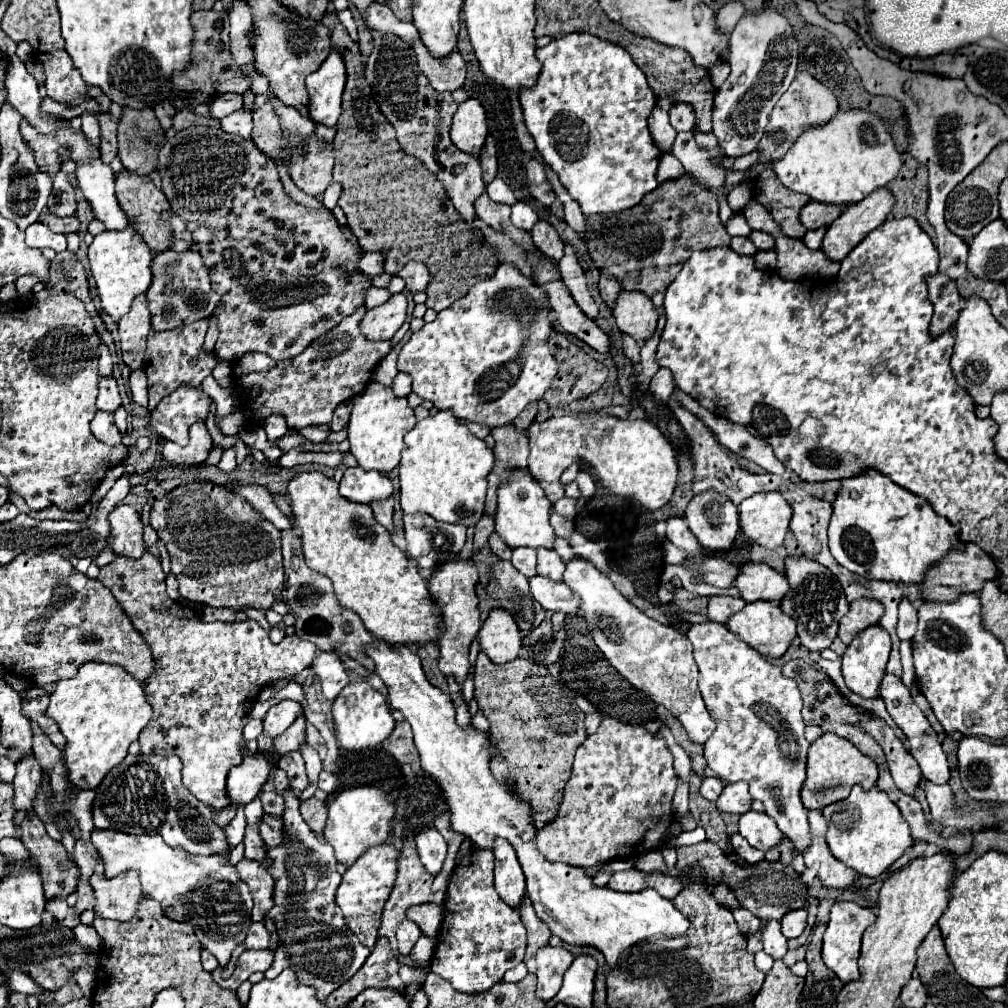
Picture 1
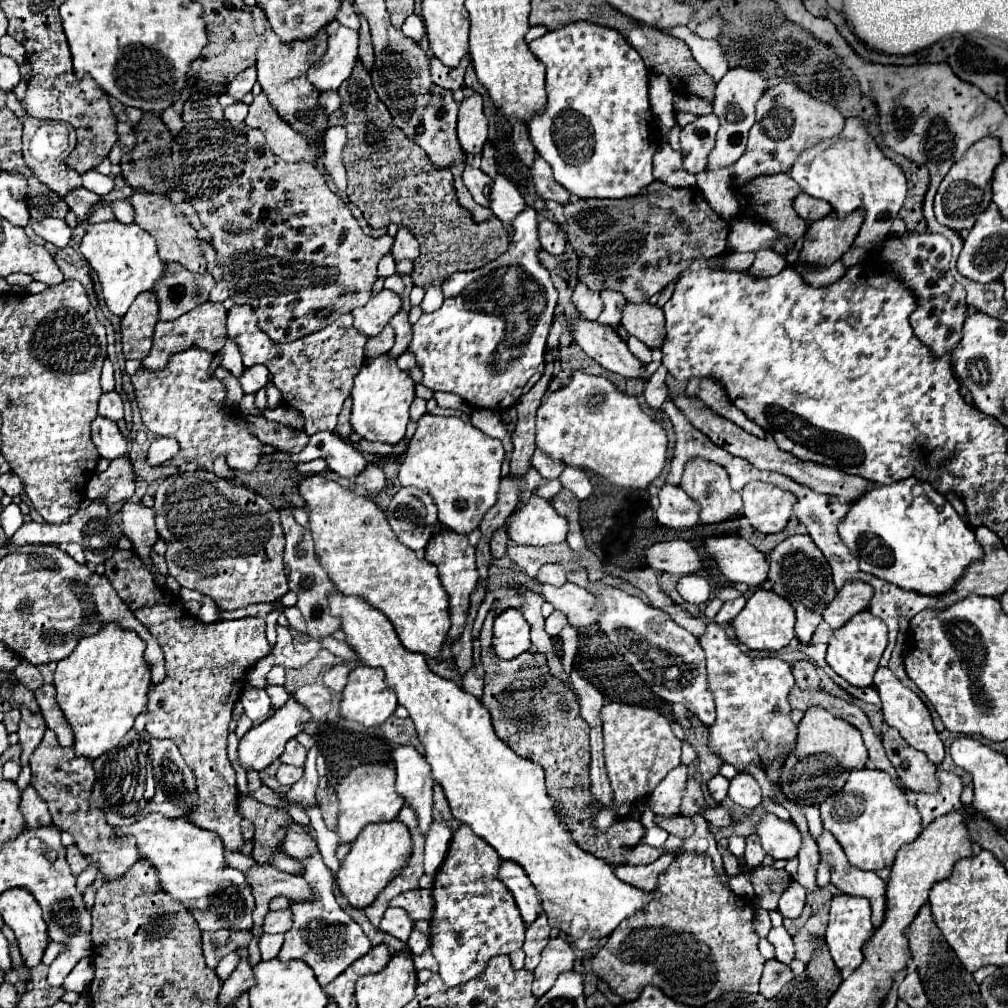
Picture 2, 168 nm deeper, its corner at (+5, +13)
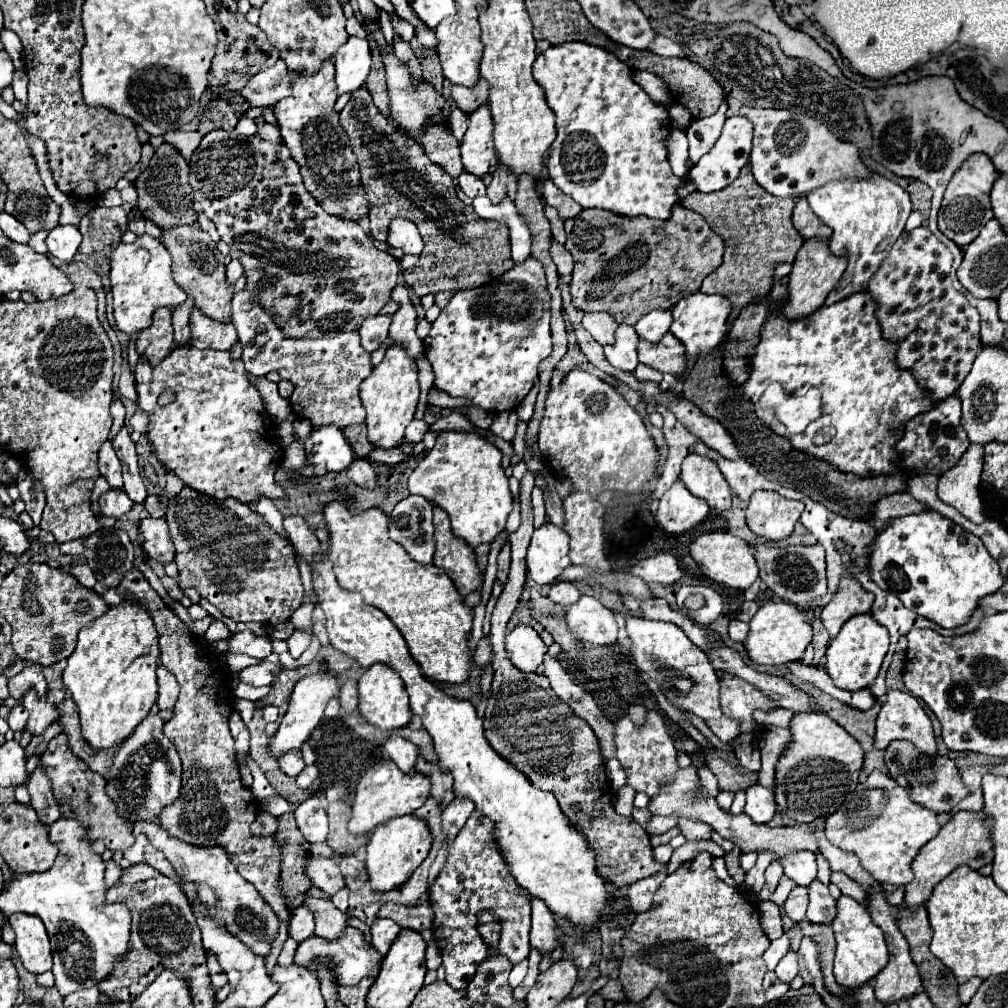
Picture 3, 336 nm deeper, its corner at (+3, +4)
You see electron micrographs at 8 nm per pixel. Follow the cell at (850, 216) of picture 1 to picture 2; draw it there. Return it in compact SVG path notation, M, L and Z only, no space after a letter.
M852 211L846 217L838 217L838 213L830 213L816 223L810 223L804 245L802 245L802 261L812 263L816 267L832 265L840 259L844 251L848 251L862 227L864 211Z

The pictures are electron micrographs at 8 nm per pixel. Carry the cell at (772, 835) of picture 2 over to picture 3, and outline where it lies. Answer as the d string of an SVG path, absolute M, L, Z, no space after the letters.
M798 852L798 856L786 856L780 860L784 866L784 874L794 880L798 886L810 886L816 880L816 856L812 852Z

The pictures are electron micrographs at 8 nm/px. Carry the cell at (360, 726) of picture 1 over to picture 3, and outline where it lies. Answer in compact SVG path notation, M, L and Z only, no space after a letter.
M386 664L370 666L358 682L358 692L360 692L360 714L372 726L382 728L382 730L394 730L394 728L402 728L402 726L410 724L412 710L408 704L408 692L406 692L398 672L392 670L390 666L386 666Z

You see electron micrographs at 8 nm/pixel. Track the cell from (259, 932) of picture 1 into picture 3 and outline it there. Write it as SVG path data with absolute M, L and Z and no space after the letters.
M304 904L300 908L296 908L292 912L288 934L290 934L290 938L294 938L298 942L310 938L314 934L314 912L308 910Z

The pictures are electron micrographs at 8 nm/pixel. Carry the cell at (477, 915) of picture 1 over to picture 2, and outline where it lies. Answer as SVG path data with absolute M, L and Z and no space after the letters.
M460 825L450 841L448 855L436 873L432 897L434 915L430 927L430 951L438 961L440 977L448 987L478 977L488 961L522 947L526 923L518 913L512 893L496 879L500 857L468 825Z

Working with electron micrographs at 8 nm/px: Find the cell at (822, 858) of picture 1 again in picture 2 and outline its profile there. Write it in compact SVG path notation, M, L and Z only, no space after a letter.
M822 831L822 835L818 837L818 851L820 851L820 861L828 863L830 867L830 883L838 887L842 893L866 897L872 907L872 923L874 927L878 927L884 919L886 883L874 871L852 867L840 843L836 843L830 831Z

